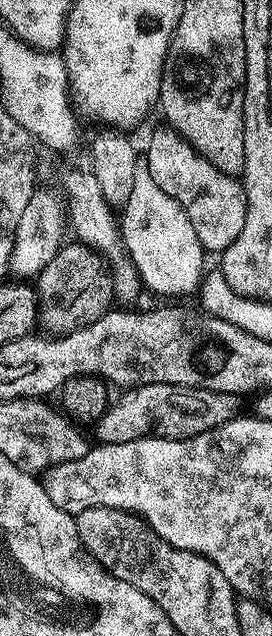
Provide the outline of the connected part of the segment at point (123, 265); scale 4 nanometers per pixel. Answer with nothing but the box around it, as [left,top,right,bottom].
[58,170,142,299]

